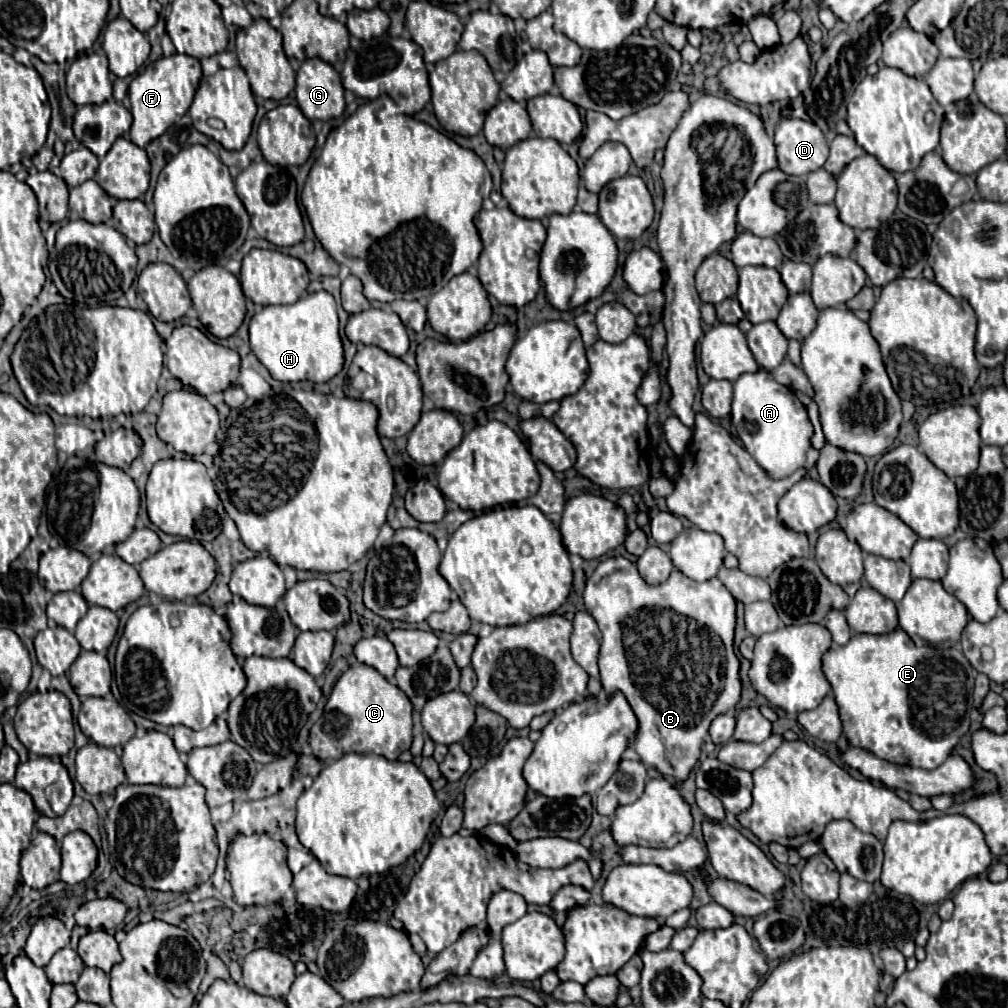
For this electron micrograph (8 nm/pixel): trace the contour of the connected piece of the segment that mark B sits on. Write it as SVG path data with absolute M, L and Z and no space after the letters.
M608 557L586 581L584 605L602 631L598 659L602 689L608 697L620 691L636 713L638 731L632 737L634 751L640 755L642 763L650 763L662 777L680 785L700 759L710 723L718 715L732 711L740 701L740 661L734 653L736 599L720 579L714 577L698 583L678 569L672 571L666 583L656 587L662 589L648 585L628 559Z

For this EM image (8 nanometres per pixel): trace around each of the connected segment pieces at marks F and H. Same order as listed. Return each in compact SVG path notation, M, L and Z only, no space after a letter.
M172 55L172 57L160 57L154 65L148 65L140 75L136 75L130 83L130 102L132 125L130 127L130 141L134 141L138 147L146 147L150 141L158 139L166 133L170 125L182 115L188 113L196 89L202 79L200 61L186 55Z
M318 291L298 299L294 305L268 305L250 321L250 347L276 381L328 383L344 365L344 349L338 335L336 301Z

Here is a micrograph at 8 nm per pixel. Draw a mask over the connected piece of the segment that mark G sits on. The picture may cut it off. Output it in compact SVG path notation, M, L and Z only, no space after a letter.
M318 57L302 63L296 73L294 92L298 107L310 121L328 121L344 113L346 103L340 75Z

